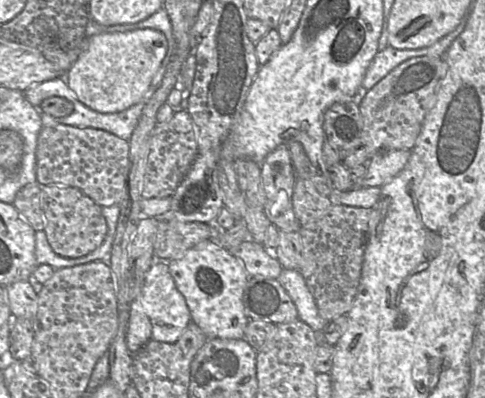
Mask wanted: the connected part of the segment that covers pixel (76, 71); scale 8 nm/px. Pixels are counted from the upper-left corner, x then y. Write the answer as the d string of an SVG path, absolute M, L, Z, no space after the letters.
M151 28L93 35L68 70L66 83L75 92L77 99L90 109L100 113L121 112L144 101L151 92L151 81L167 49L165 35Z

